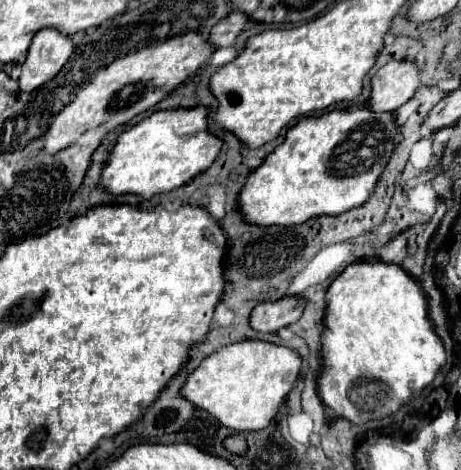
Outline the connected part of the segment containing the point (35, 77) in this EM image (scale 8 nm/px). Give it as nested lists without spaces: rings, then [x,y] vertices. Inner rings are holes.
[[[54,29],[38,31],[28,49],[28,59],[22,65],[22,75],[18,79],[20,91],[32,93],[34,89],[52,81],[52,77],[60,73],[64,63],[68,63],[72,51],[74,43],[70,37]]]

